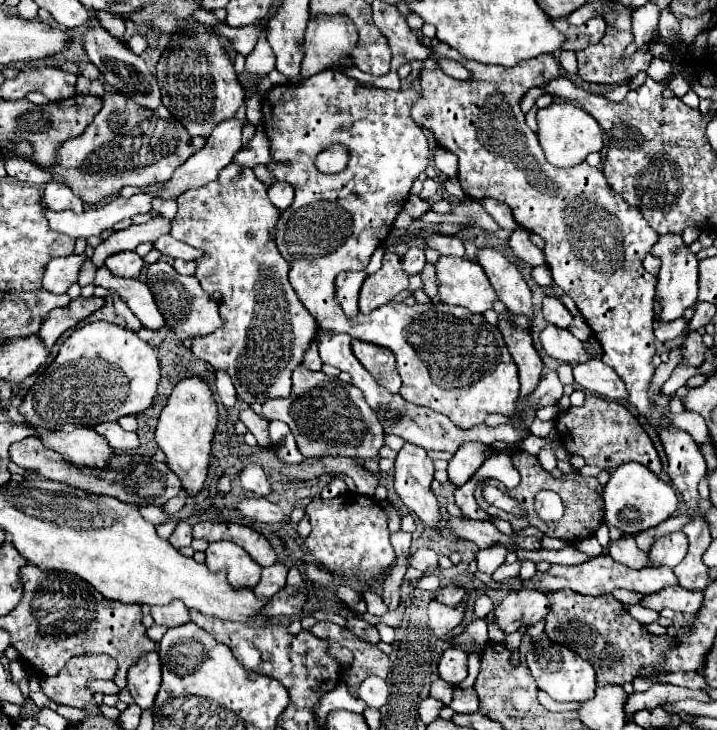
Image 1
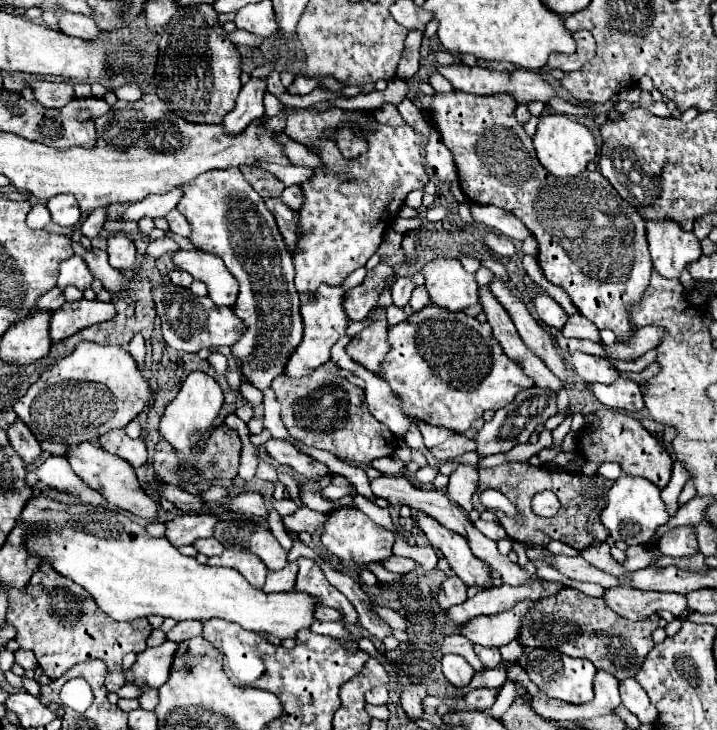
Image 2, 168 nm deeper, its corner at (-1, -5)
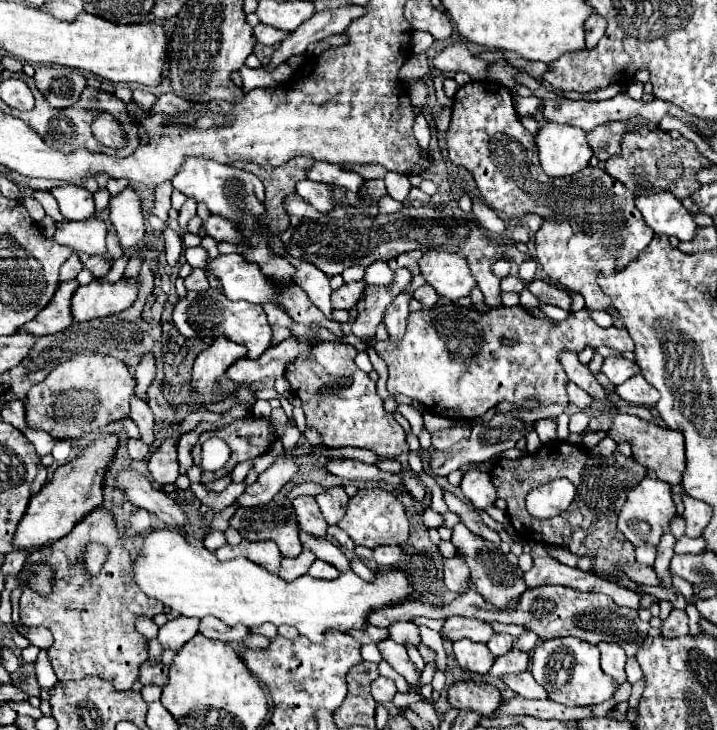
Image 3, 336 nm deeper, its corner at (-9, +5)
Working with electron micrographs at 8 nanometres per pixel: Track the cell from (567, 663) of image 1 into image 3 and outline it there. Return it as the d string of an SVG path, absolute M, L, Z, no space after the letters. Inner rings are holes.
M554 638L546 640L532 652L530 672L534 680L546 688L548 700L564 706L592 706L606 702L614 696L618 684L614 678L602 672L598 660L598 648L578 638Z

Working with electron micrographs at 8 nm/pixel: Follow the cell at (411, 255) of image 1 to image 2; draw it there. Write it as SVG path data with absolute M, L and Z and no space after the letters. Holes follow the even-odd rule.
M398 276L392 290L390 290L392 298L394 298L394 304L396 306L406 306L414 288L416 288L416 284L412 282L410 276Z

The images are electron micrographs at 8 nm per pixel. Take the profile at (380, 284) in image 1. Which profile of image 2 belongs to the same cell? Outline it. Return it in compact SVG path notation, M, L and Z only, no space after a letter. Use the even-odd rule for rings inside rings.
M380 262L376 268L368 270L364 282L356 288L352 288L346 294L346 314L350 320L364 320L376 306L380 294L390 288L386 282L390 276L394 276L394 268L386 262Z

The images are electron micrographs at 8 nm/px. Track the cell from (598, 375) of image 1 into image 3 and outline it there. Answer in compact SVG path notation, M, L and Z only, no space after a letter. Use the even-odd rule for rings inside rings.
M642 374L626 380L624 384L620 384L616 388L616 392L620 394L622 400L630 402L630 404L636 404L636 406L646 406L646 408L652 408L656 406L660 394L658 390L646 382L646 378Z

